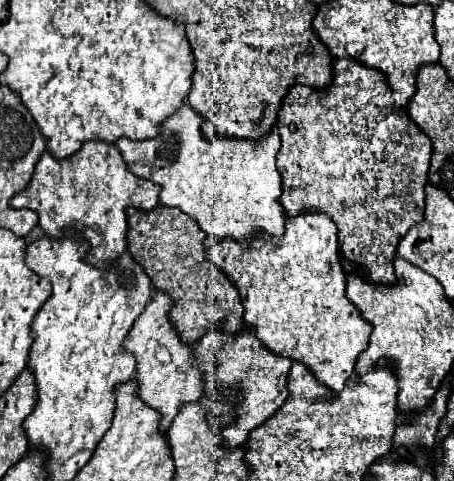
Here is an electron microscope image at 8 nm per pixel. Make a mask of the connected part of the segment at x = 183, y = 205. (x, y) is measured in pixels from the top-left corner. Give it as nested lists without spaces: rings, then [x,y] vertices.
[[[184,103],[162,125],[164,131],[160,137],[146,141],[118,139],[116,147],[134,175],[162,187],[160,203],[164,207],[178,207],[198,223],[206,233],[206,247],[234,239],[248,249],[260,233],[280,237],[286,217],[278,201],[282,195],[282,181],[276,169],[276,153],[280,149],[278,133],[266,135],[260,143],[230,137],[208,141],[202,123],[204,119]]]

